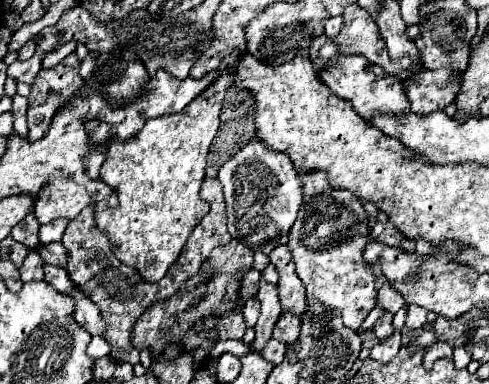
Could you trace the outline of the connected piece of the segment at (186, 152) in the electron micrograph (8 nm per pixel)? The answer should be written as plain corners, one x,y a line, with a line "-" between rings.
223,70
221,76
203,94
199,94
193,100
193,104
185,106
181,114
169,114
169,116
147,120
139,134
131,136
125,142
111,140
109,144
107,160
101,166
101,180
117,192
119,204
115,208
97,210
95,226
107,236
111,250
119,258
119,262
135,268
141,274
143,282
153,284
153,282
159,282
167,274
169,266
179,258
193,228
209,212
207,202
203,202
199,196
199,188
205,178
207,152
219,128
221,102
231,84
233,84
233,74
229,70

